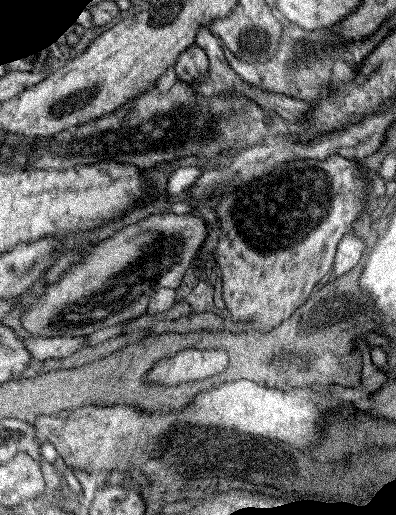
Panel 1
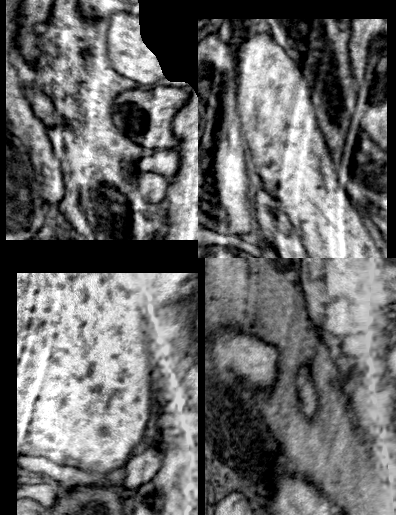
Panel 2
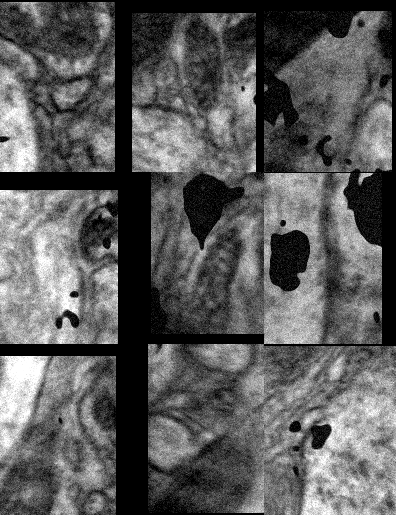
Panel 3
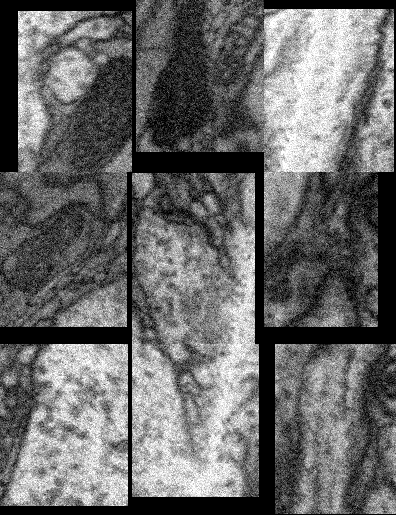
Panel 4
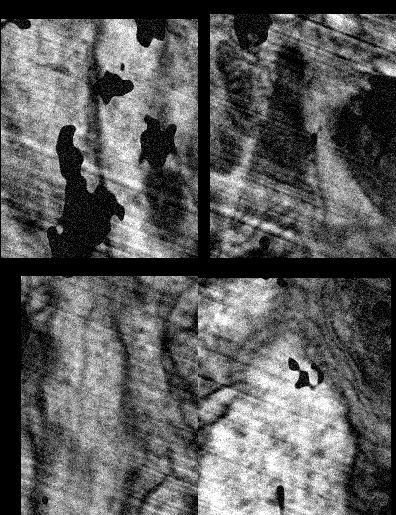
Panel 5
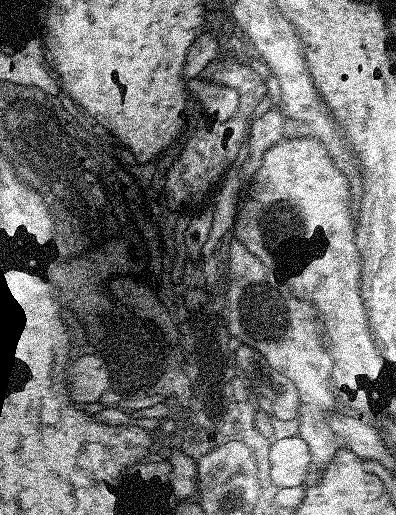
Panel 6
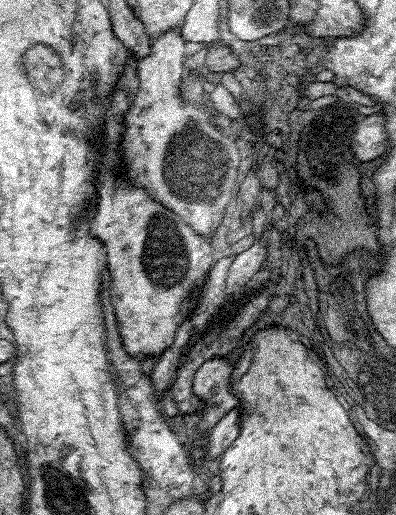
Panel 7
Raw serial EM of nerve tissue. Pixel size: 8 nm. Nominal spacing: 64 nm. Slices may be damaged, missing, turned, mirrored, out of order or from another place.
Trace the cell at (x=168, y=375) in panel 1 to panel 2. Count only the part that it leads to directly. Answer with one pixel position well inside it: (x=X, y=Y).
(x=307, y=392)

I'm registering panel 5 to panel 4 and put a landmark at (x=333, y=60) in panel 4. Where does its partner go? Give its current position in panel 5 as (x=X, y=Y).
(x=131, y=52)

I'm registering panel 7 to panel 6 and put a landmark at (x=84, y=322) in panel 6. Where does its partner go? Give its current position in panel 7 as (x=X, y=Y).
(x=366, y=194)

